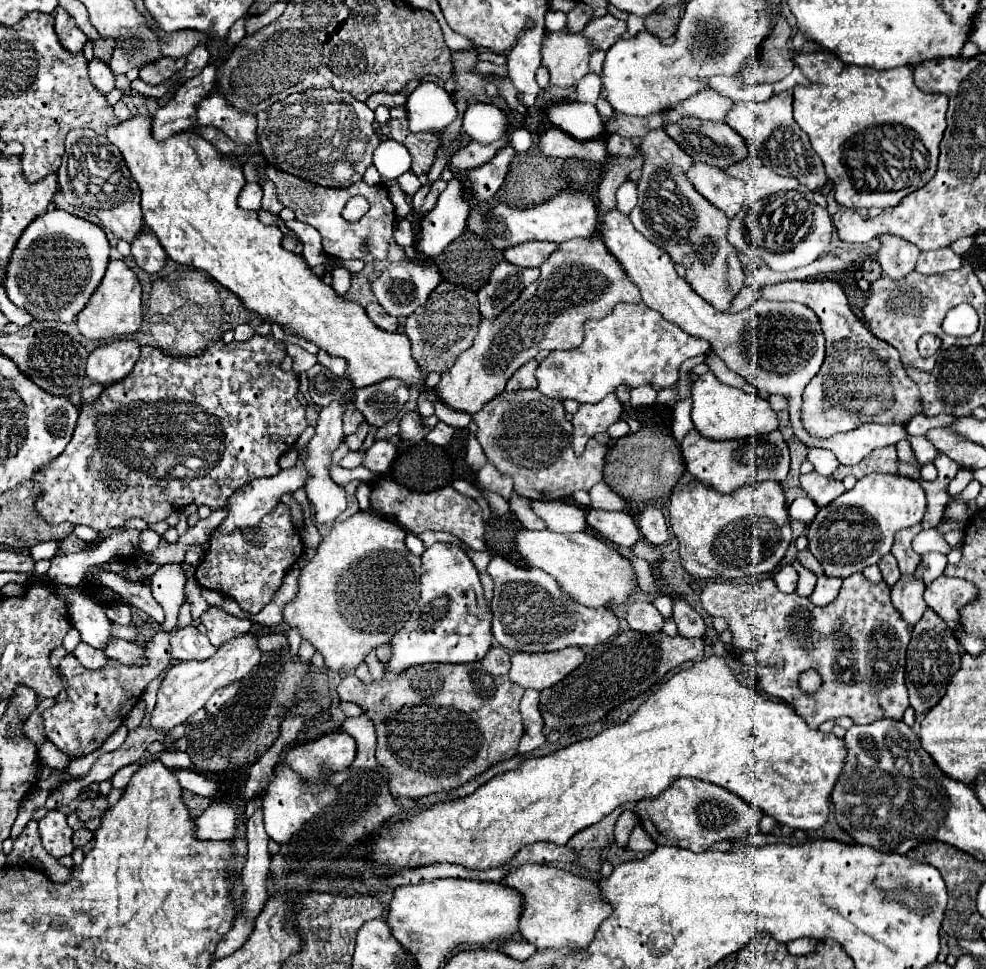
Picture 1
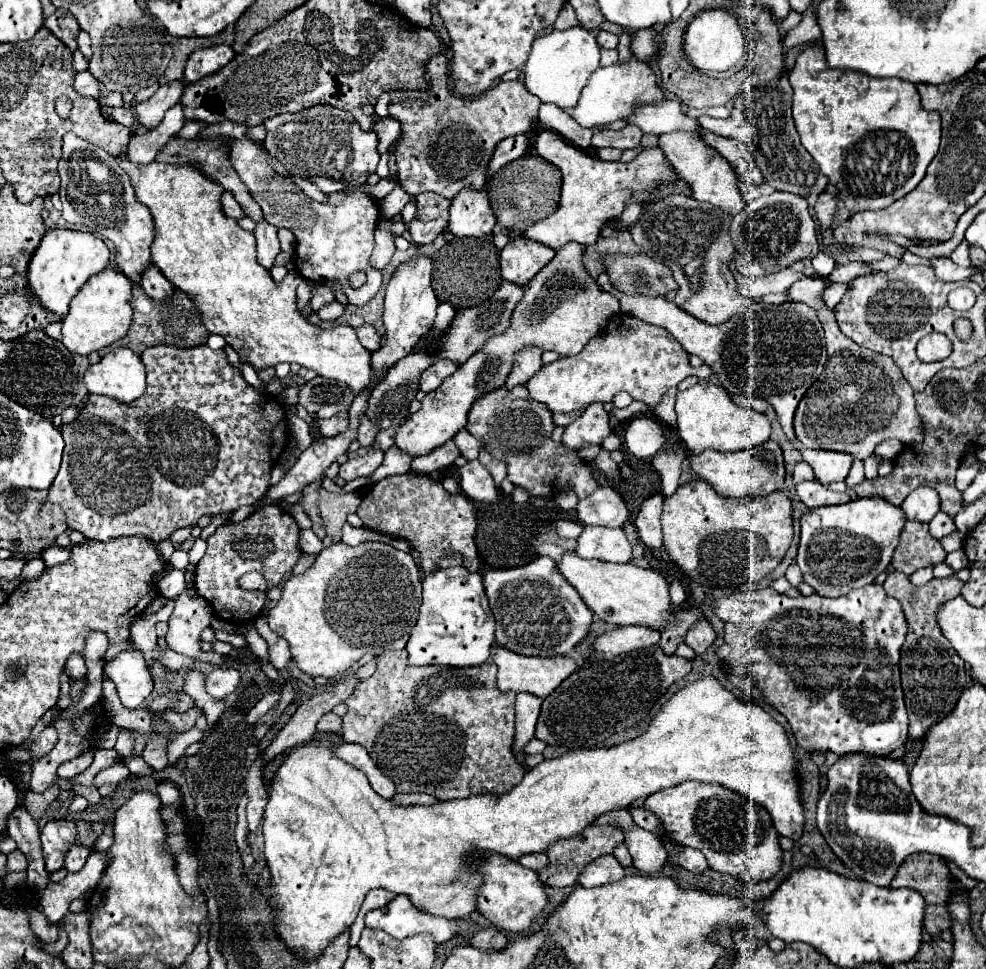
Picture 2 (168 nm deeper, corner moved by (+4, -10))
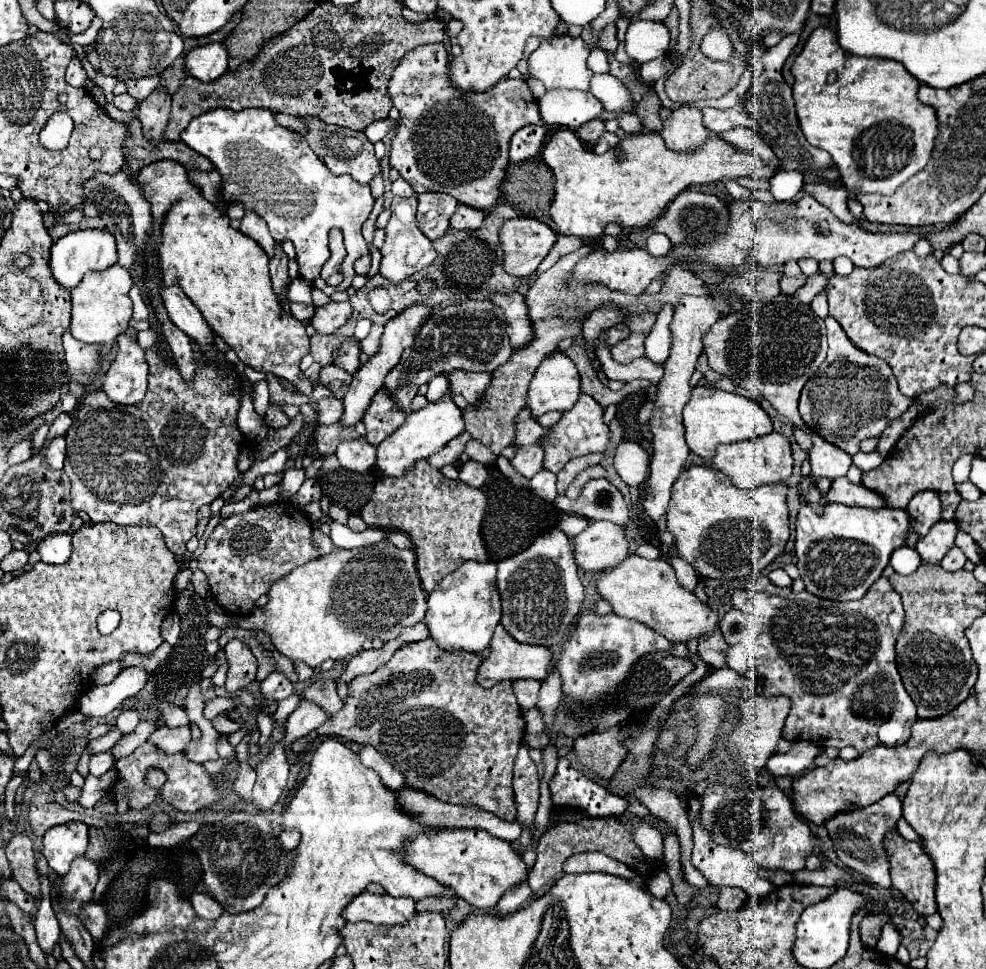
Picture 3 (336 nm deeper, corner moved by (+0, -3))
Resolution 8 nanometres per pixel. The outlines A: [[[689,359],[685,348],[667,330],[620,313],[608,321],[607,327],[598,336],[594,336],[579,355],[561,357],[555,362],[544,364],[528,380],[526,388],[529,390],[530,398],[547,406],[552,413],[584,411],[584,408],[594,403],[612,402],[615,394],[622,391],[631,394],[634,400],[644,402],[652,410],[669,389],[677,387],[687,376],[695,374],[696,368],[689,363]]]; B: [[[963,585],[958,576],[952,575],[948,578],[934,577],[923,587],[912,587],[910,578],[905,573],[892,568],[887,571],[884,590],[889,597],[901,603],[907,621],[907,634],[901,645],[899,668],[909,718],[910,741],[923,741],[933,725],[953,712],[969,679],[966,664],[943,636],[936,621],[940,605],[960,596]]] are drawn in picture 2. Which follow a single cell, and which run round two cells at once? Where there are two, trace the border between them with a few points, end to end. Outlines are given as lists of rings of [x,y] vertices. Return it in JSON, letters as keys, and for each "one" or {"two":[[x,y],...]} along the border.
{"A":"one","B":"one"}

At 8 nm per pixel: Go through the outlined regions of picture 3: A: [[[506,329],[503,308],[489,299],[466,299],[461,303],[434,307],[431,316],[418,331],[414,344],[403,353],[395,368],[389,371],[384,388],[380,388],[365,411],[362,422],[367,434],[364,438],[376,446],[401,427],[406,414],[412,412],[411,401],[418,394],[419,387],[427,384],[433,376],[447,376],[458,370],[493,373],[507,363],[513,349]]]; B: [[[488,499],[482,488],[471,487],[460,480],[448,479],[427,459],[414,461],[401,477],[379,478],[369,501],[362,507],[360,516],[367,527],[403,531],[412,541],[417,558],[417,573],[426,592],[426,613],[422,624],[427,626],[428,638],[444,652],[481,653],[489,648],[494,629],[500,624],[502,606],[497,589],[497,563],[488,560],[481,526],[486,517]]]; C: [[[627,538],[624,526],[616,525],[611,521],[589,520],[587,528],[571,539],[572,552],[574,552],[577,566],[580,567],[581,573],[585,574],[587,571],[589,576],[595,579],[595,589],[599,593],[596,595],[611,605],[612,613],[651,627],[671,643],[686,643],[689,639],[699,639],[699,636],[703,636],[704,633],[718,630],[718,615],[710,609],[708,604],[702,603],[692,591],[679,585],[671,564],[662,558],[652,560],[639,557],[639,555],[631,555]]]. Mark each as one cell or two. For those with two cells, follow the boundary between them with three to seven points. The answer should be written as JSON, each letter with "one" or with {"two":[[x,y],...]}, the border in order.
{"A":{"two":[[384,387],[391,402],[400,411],[406,413]]},"B":{"two":[[488,560],[466,560],[449,572],[427,594]]},"C":{"two":[[630,554],[612,566],[598,570],[592,576]]}}

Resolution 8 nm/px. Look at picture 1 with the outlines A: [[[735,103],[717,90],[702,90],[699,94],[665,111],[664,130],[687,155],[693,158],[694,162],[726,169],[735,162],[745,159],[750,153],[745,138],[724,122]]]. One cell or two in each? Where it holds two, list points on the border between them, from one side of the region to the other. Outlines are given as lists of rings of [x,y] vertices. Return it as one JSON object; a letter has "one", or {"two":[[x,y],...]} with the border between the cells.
{"A":{"two":[[723,121],[682,116],[677,121],[668,122],[665,125]]}}

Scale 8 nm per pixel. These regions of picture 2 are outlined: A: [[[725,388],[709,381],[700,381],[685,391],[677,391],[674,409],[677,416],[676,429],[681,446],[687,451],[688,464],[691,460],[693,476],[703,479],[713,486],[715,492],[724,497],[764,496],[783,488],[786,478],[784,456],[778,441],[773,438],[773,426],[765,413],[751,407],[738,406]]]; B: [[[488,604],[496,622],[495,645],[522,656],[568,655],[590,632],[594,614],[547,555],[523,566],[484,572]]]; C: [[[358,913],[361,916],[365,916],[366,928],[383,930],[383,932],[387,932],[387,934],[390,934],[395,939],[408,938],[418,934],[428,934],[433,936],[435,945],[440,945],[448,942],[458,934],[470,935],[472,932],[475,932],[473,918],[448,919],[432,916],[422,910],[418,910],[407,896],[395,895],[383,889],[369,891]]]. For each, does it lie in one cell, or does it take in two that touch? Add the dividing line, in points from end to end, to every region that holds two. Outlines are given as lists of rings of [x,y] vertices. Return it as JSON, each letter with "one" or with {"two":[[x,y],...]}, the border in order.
{"A":{"two":[[772,437],[755,447],[734,451],[707,448],[689,455]]},"B":"one","C":{"two":[[395,896],[384,905],[371,909],[364,915]]}}

